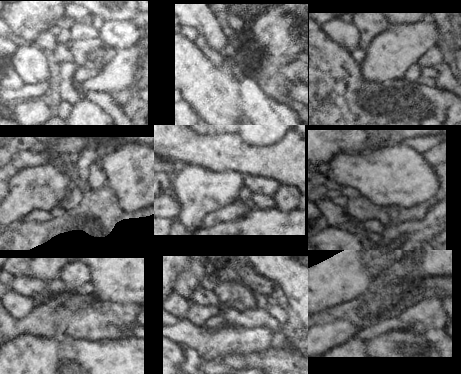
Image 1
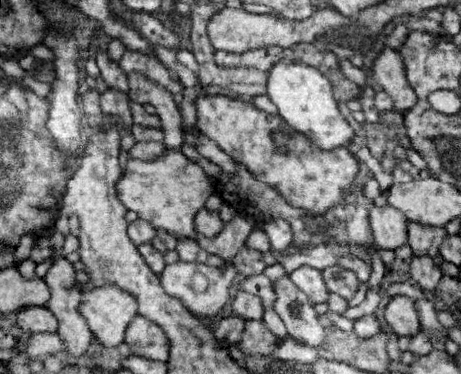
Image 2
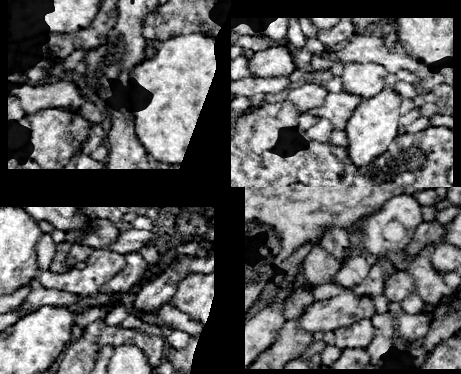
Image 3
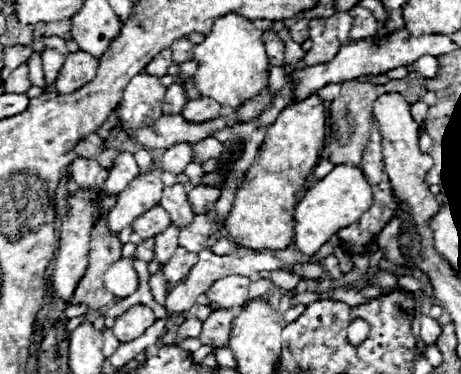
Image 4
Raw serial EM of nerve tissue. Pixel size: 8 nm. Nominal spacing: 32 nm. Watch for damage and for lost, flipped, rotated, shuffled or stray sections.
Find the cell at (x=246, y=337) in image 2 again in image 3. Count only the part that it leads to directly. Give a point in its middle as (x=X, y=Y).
(x=319, y=267)

